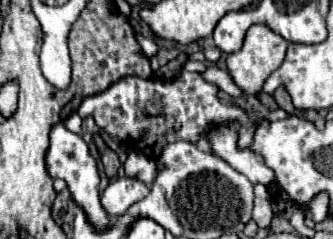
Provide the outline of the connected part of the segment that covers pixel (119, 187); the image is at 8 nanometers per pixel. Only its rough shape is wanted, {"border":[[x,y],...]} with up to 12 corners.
{"border":[[134,177],[110,181],[102,205],[110,217],[122,215],[148,195]]}

